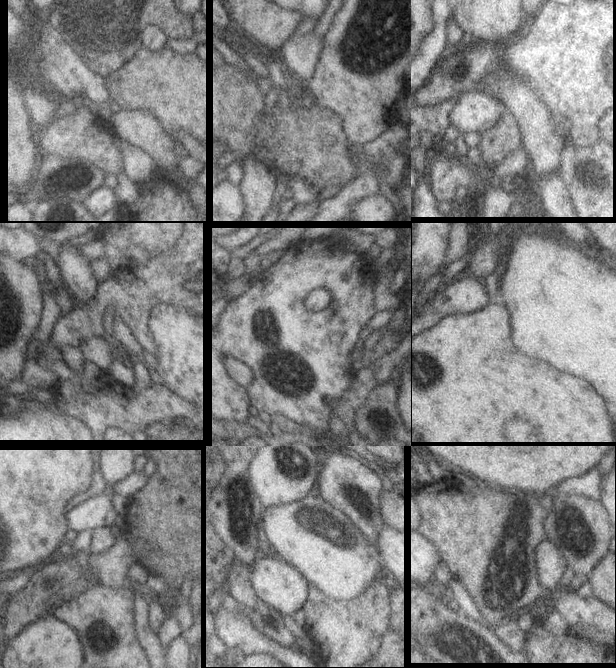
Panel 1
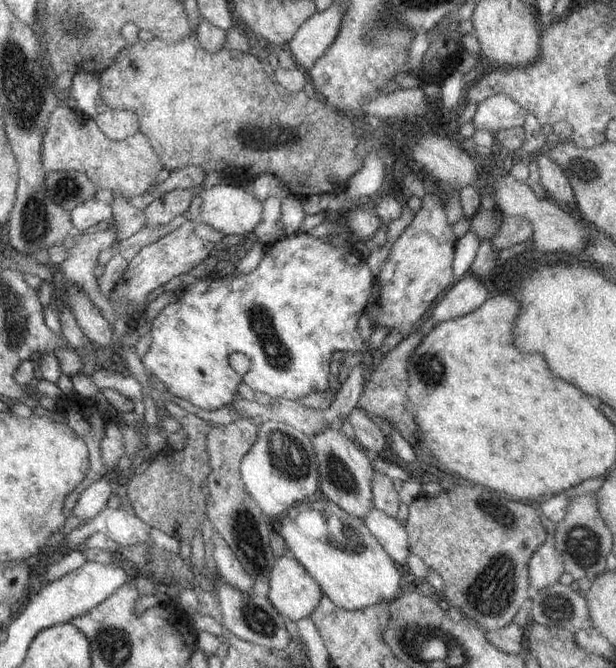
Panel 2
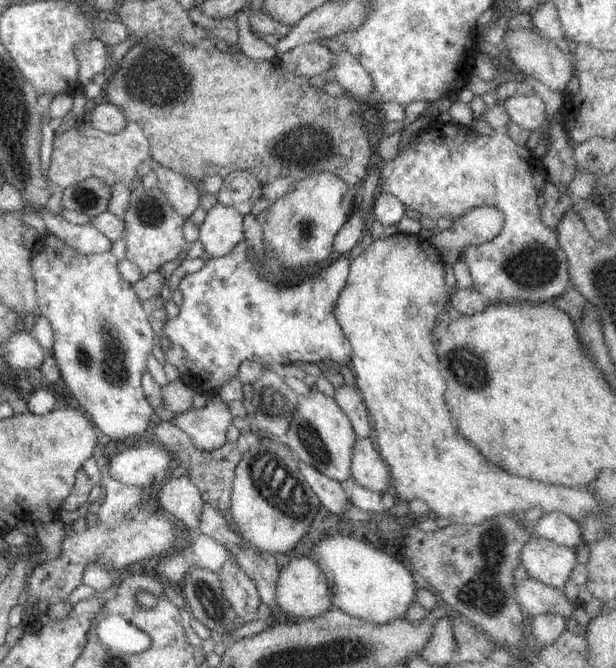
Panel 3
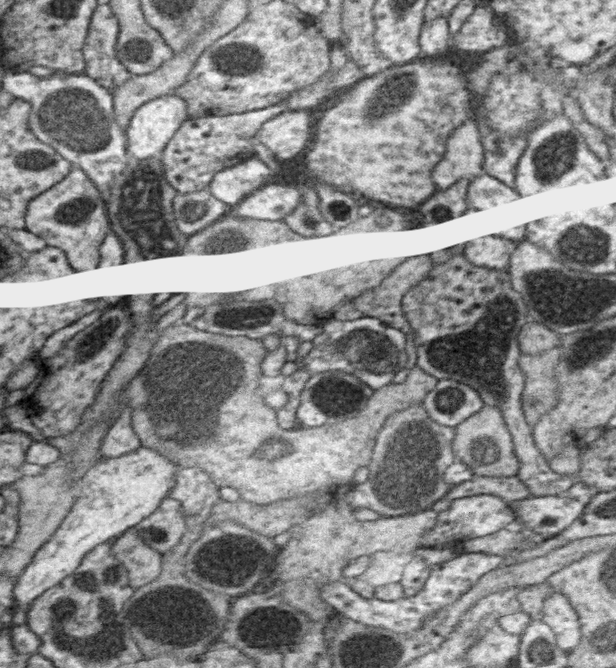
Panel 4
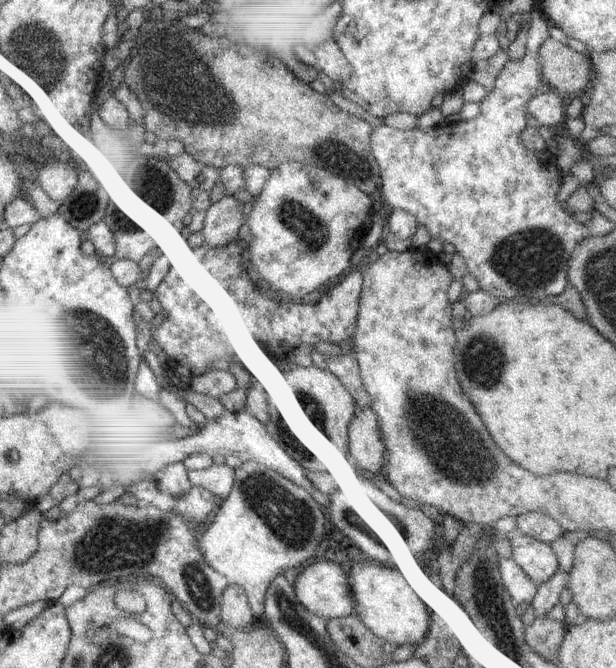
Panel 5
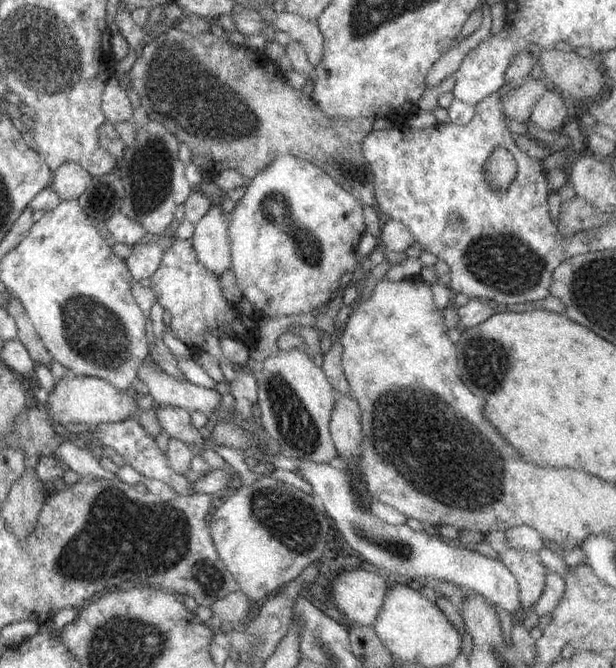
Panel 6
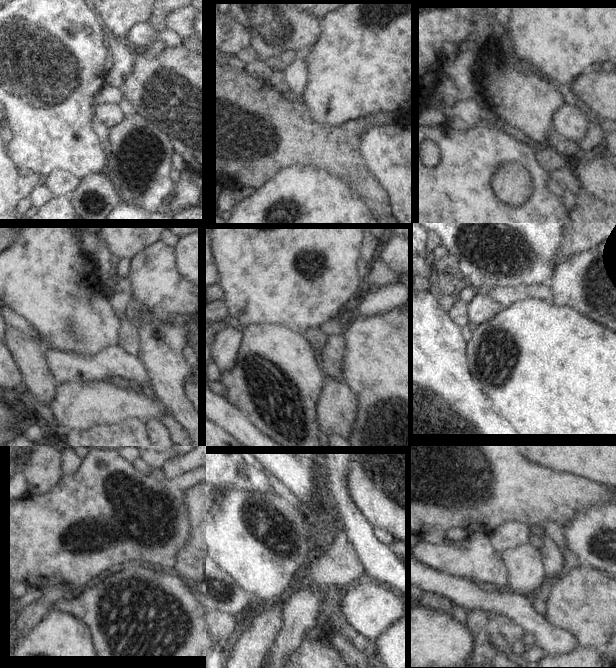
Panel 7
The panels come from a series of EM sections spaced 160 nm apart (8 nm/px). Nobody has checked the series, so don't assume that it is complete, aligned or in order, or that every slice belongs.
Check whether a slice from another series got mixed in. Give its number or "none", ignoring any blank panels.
4

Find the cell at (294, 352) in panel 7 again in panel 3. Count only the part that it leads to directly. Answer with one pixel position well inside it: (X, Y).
(322, 436)

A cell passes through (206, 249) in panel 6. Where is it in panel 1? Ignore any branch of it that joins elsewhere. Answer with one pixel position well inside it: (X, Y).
(224, 205)

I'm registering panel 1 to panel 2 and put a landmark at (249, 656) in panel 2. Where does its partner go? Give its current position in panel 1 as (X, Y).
(235, 650)

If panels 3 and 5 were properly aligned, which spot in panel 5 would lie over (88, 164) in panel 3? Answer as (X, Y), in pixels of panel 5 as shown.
(79, 169)

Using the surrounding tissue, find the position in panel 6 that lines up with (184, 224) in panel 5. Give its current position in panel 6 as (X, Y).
(181, 225)

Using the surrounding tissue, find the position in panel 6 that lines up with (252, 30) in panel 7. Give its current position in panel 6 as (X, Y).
(248, 10)

